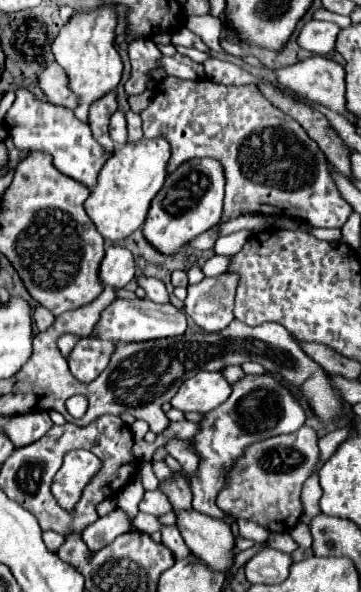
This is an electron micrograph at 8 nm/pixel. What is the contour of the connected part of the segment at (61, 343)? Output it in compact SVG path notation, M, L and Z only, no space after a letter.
M64 334L64 336L58 338L58 348L60 348L60 352L64 356L68 356L70 348L74 348L78 342L80 342L80 336L76 336L76 334Z

